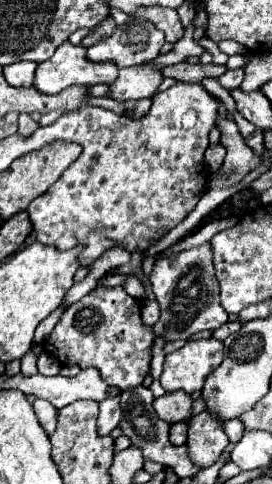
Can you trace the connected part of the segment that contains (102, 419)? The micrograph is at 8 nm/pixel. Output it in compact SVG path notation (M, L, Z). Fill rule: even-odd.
M120 396L102 400L100 402L100 416L98 416L98 432L102 432L102 436L110 434L118 426L120 420L122 420Z

